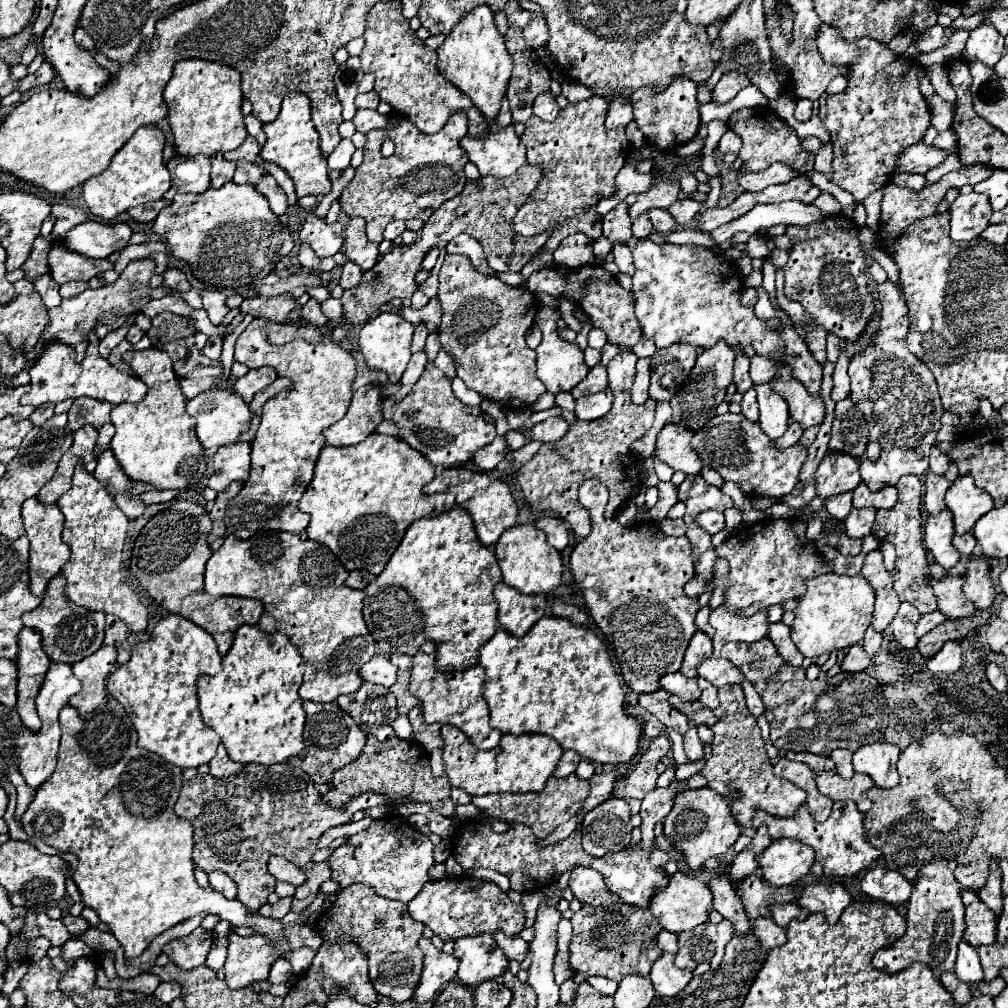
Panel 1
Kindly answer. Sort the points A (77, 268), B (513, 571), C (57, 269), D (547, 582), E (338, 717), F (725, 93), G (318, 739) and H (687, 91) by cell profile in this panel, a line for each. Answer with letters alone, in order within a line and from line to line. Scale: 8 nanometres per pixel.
A C
B D
E G
F
H

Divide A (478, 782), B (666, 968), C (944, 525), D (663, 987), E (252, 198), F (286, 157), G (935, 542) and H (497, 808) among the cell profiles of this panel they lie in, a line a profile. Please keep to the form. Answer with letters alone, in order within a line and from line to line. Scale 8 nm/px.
A
B D
C G
E
F
H

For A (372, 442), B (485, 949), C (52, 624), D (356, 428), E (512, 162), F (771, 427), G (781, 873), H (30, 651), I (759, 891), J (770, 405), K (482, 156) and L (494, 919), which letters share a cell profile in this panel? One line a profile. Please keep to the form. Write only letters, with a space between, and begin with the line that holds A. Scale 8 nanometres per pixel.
A
B
C
D
E K
F J
G
H
I
L

